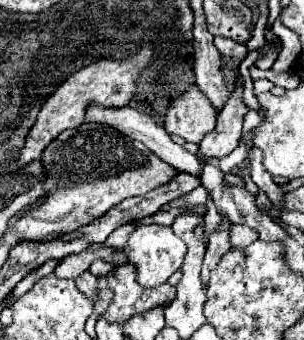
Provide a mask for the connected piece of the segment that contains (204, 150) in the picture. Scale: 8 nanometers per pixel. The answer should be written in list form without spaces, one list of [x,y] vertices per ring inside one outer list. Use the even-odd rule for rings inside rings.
[[[237,76],[233,82],[233,92],[225,108],[217,116],[215,132],[207,134],[199,144],[199,154],[203,158],[223,158],[231,154],[241,138],[243,118],[249,112],[249,106],[243,100],[243,76]]]

